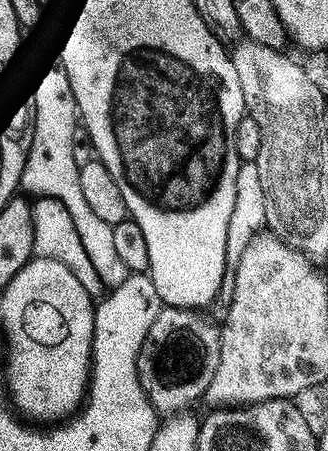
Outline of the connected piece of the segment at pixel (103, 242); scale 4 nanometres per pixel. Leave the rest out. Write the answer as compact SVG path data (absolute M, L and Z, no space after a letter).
M48 43L37 45L36 63L40 66L40 72L37 73L36 80L30 83L32 140L20 174L19 190L32 197L53 198L54 201L60 201L70 213L79 240L82 241L82 247L86 249L86 254L90 257L95 272L104 282L105 288L117 287L128 279L130 272L124 262L118 258L112 224L99 219L90 210L86 197L82 197L80 163L78 158L76 159L78 112L74 101L74 89L70 89L70 77L66 77L66 69L54 54L53 44L52 47Z

